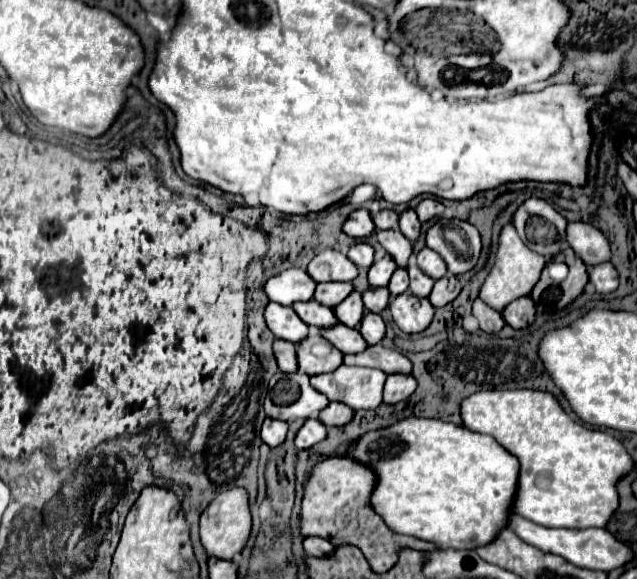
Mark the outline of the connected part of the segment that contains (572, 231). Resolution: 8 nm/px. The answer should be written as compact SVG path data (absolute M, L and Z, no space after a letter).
M569 222L567 242L575 250L575 254L587 264L587 268L593 268L597 264L611 260L611 250L609 250L607 238L591 224Z

